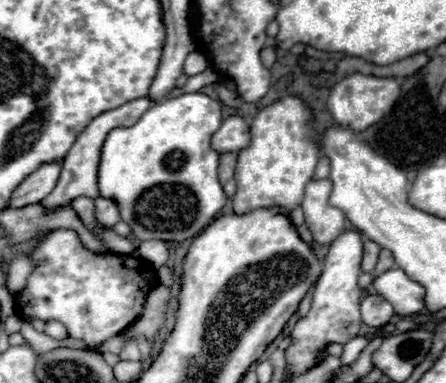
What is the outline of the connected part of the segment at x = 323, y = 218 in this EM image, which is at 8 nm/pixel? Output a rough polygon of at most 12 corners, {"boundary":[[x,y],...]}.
{"boundary":[[310,181],[304,223],[318,245],[346,231],[346,215],[328,203],[332,183]]}

